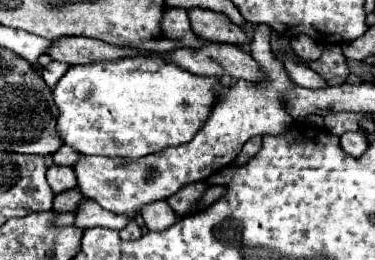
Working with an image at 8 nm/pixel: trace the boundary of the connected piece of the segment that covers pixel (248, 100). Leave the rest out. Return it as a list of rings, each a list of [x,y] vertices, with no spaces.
[[[258,25],[252,39],[250,55],[262,67],[264,79],[260,81],[242,81],[238,79],[230,87],[220,87],[216,91],[216,103],[210,109],[208,119],[200,131],[192,137],[190,143],[178,147],[166,147],[152,155],[136,159],[120,157],[102,157],[102,155],[80,155],[74,163],[74,173],[78,179],[80,193],[86,199],[96,201],[102,209],[126,215],[134,219],[140,209],[148,203],[162,201],[172,197],[180,187],[196,181],[204,181],[220,169],[228,167],[236,155],[242,151],[242,145],[256,135],[282,135],[294,123],[292,115],[286,111],[284,95],[288,95],[296,85],[286,73],[284,65],[274,57],[270,49],[270,27]]]

